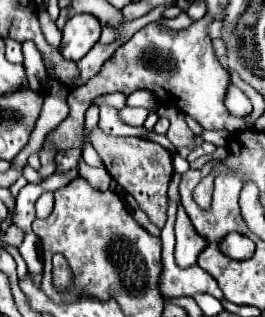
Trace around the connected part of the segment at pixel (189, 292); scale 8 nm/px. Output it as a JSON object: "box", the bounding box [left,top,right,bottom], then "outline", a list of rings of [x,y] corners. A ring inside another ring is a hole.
{"box":[159,200,223,300],"outline":[[[169,200],[165,228],[161,230],[161,240],[163,240],[163,272],[159,280],[161,294],[163,296],[193,296],[197,292],[207,292],[215,296],[217,300],[223,300],[221,288],[217,286],[215,278],[209,272],[205,272],[199,266],[191,266],[183,270],[175,264],[175,256],[173,256],[175,212],[177,212],[177,205]]]}

